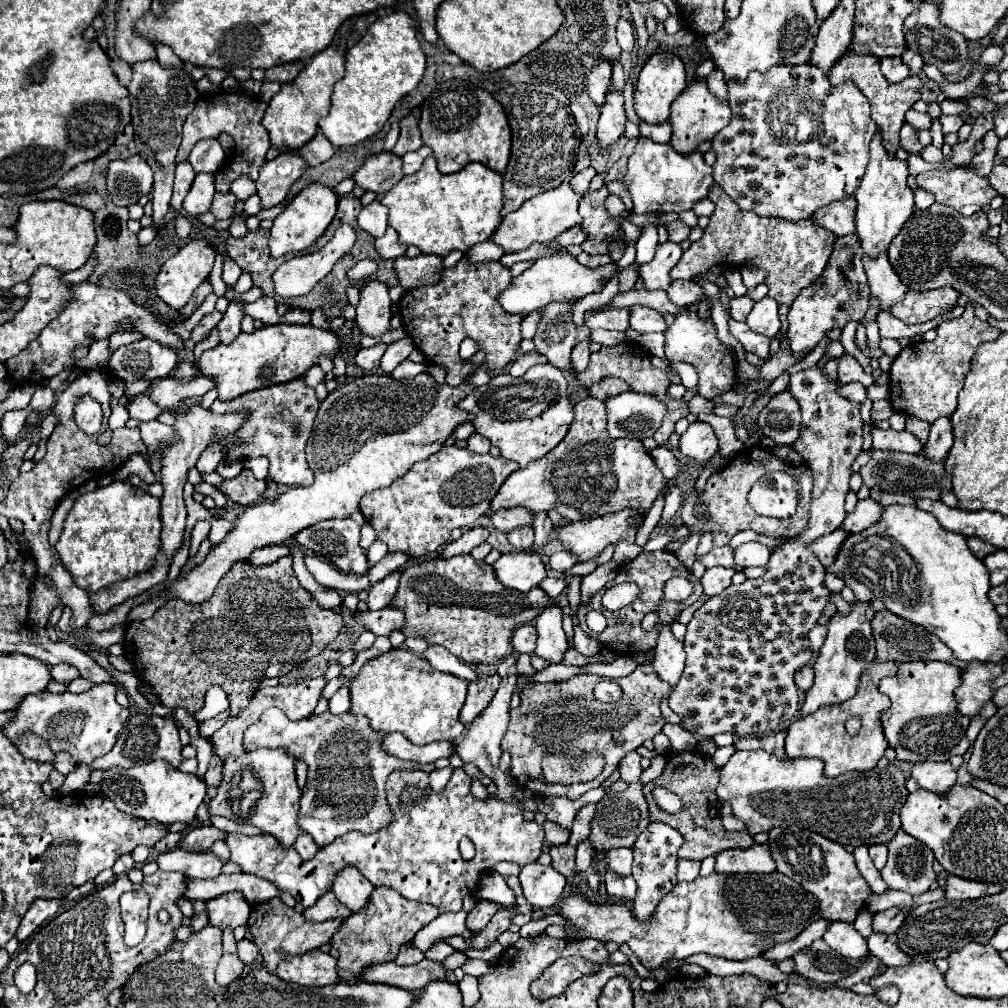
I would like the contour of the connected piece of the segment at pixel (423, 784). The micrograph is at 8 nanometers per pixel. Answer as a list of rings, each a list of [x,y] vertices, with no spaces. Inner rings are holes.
[[[420,769],[397,770],[390,774],[386,782],[386,795],[388,803],[392,809],[392,821],[382,827],[380,831],[374,833],[346,833],[328,847],[322,847],[318,855],[312,861],[302,861],[300,855],[290,847],[284,849],[272,835],[240,835],[240,833],[228,833],[226,835],[226,845],[230,849],[230,861],[236,863],[244,873],[262,877],[270,883],[274,883],[280,891],[290,893],[298,903],[304,907],[312,907],[320,895],[328,893],[332,889],[332,883],[338,875],[340,869],[346,865],[356,867],[374,887],[390,887],[398,891],[402,897],[412,899],[412,901],[422,901],[430,903],[440,909],[440,913],[450,913],[450,911],[460,911],[462,901],[466,895],[476,895],[480,879],[484,871],[492,869],[496,863],[503,861],[516,862],[521,867],[534,863],[542,851],[542,841],[544,841],[544,829],[536,821],[524,821],[522,813],[516,803],[504,803],[498,799],[476,799],[470,791],[472,779],[464,773],[464,769],[454,769],[448,785],[444,791],[434,791],[428,783],[428,773]],[[408,784],[416,785],[420,789],[420,799],[416,799],[414,807],[408,807],[408,811],[400,811],[400,795],[404,787]],[[462,837],[470,837],[476,845],[476,857],[472,861],[464,861],[458,851],[458,843]]]

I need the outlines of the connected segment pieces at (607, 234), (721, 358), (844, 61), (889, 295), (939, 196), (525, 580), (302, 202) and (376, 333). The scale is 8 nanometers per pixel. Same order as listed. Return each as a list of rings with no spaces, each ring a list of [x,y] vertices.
[[[605,185],[598,191],[588,191],[580,199],[580,213],[582,213],[582,231],[586,233],[586,241],[580,245],[586,253],[604,253],[608,255],[610,237],[614,237],[620,231],[620,223],[630,215],[630,211],[624,211],[620,217],[612,217],[604,205],[608,197],[608,189]]]
[[[682,311],[680,315],[676,315],[676,321],[666,329],[664,335],[666,335],[666,345],[664,345],[666,357],[672,361],[686,361],[698,371],[698,375],[700,375],[698,393],[702,397],[712,399],[712,397],[718,397],[718,395],[730,391],[732,381],[736,377],[736,371],[734,371],[736,363],[734,363],[734,357],[718,341],[712,321],[700,323],[700,319],[696,319],[694,311]]]
[[[850,51],[840,59],[840,63],[828,73],[828,79],[834,87],[852,81],[870,101],[872,105],[872,121],[878,125],[878,131],[882,135],[882,145],[888,151],[890,157],[896,157],[896,151],[900,147],[900,123],[904,121],[904,115],[908,109],[912,109],[912,105],[920,99],[922,95],[922,81],[916,75],[910,75],[908,79],[896,83],[890,87],[890,83],[884,79],[882,71],[880,71],[880,61],[872,59],[872,55],[852,55]]]
[[[866,255],[862,257],[864,269],[868,275],[868,285],[870,285],[870,297],[878,299],[880,311],[890,311],[892,305],[900,303],[908,291],[908,287],[900,281],[900,277],[894,273],[888,255],[880,255],[880,259],[868,259]]]
[[[956,167],[952,171],[934,169],[916,175],[918,187],[934,193],[936,203],[950,205],[962,215],[972,215],[984,205],[990,205],[1000,193],[992,189],[988,177],[976,173],[974,167]]]
[[[536,551],[506,553],[494,565],[496,579],[510,589],[528,593],[542,579],[546,579],[546,567]]]
[[[308,185],[306,189],[302,189],[294,199],[290,199],[290,203],[286,203],[284,211],[274,219],[274,225],[270,229],[272,255],[280,257],[286,253],[298,253],[312,247],[332,223],[336,215],[336,205],[338,205],[338,195],[328,187]]]
[[[370,279],[360,291],[360,303],[356,307],[358,329],[368,337],[380,337],[390,329],[390,297],[384,283]]]

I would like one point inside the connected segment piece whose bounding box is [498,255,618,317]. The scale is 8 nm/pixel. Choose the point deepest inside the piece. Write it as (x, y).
(559, 277)

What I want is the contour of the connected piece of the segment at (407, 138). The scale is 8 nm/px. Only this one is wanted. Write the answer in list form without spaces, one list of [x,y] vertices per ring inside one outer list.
[[[408,115],[400,121],[400,137],[396,147],[392,149],[394,155],[404,155],[408,151],[416,151],[422,147],[422,139],[420,139],[420,129],[418,129],[418,119],[414,115]]]

